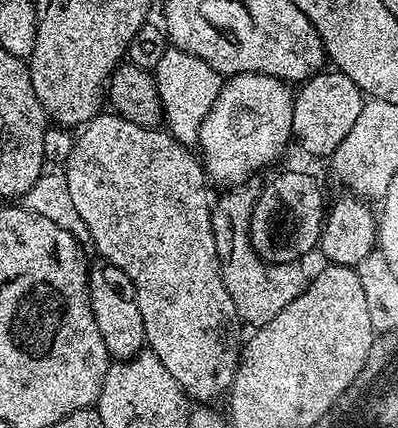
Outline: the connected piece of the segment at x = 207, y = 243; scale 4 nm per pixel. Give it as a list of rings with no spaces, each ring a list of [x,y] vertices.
[[[114,111],[98,113],[78,133],[81,134],[76,134],[69,157],[63,161],[63,172],[67,179],[68,190],[71,191],[72,200],[76,204],[80,218],[87,223],[87,228],[91,231],[98,254],[115,267],[119,267],[119,271],[123,271],[135,287],[139,315],[143,315],[145,324],[145,340],[148,348],[167,367],[167,371],[171,371],[171,375],[175,375],[175,379],[185,388],[186,394],[194,402],[213,403],[216,397],[224,398],[233,387],[233,380],[237,375],[237,365],[241,361],[242,346],[239,341],[237,345],[237,328],[242,328],[243,322],[237,316],[235,303],[231,303],[231,295],[227,295],[227,287],[223,287],[221,264],[219,255],[215,251],[211,197],[209,201],[210,186],[207,184],[204,164],[199,160],[198,154],[197,157],[193,154],[194,150],[190,146],[173,140],[172,133],[162,131],[160,128],[147,129],[136,123],[128,122]]]

